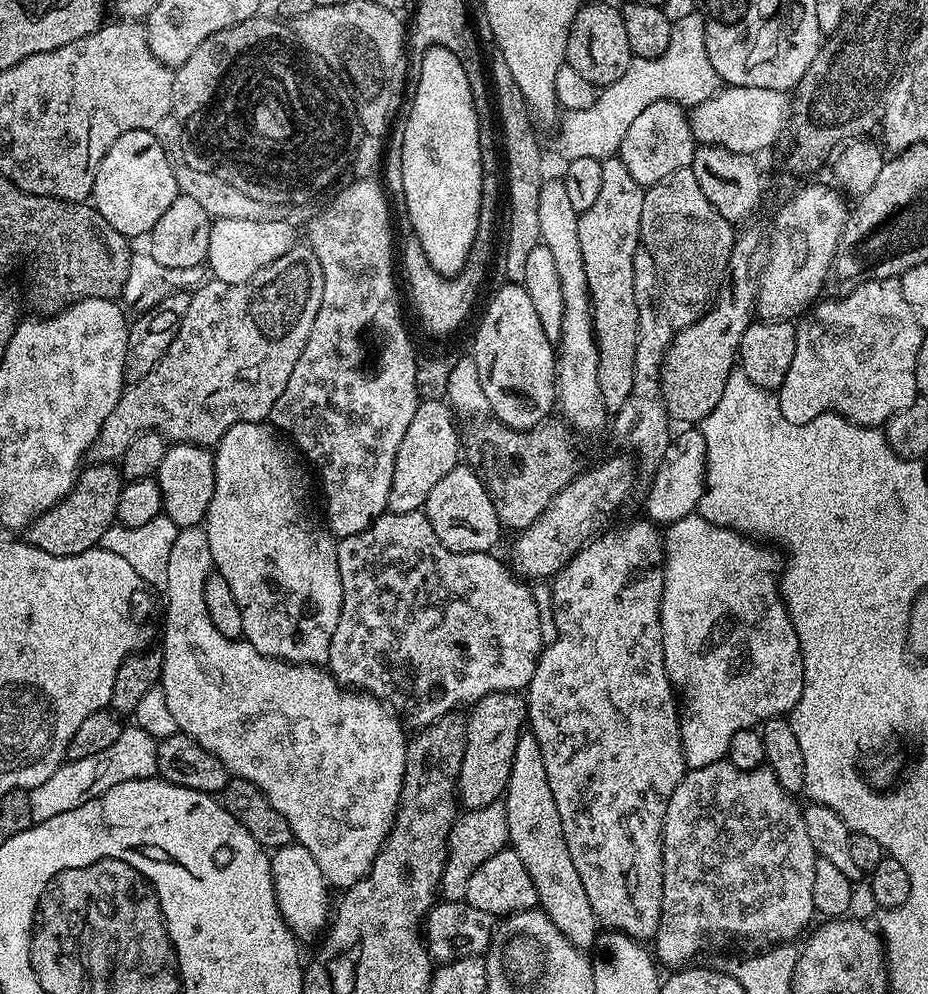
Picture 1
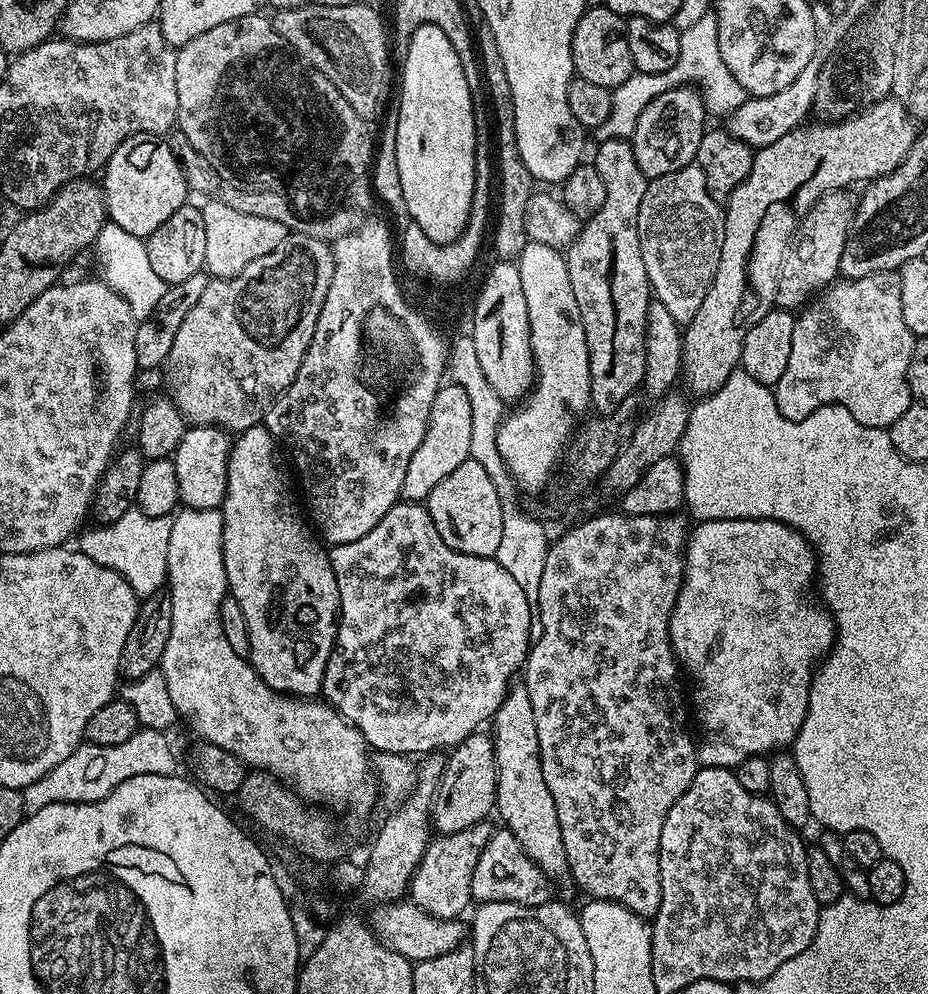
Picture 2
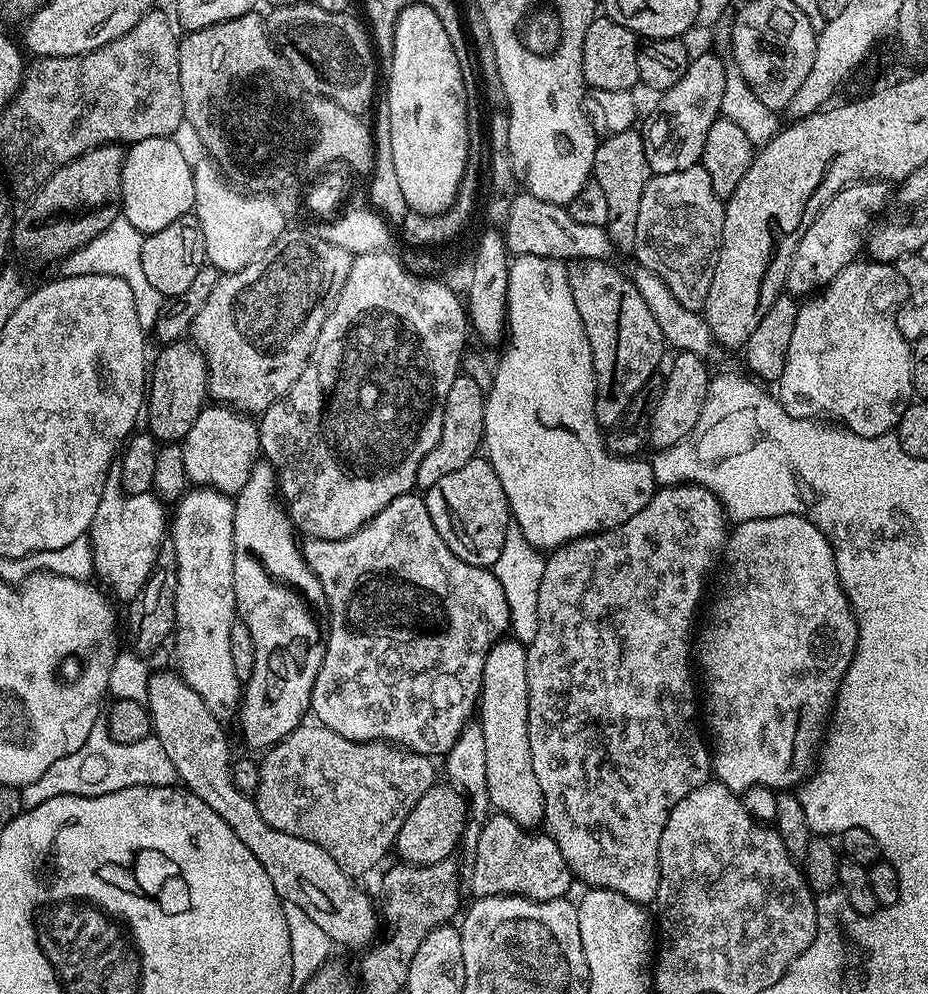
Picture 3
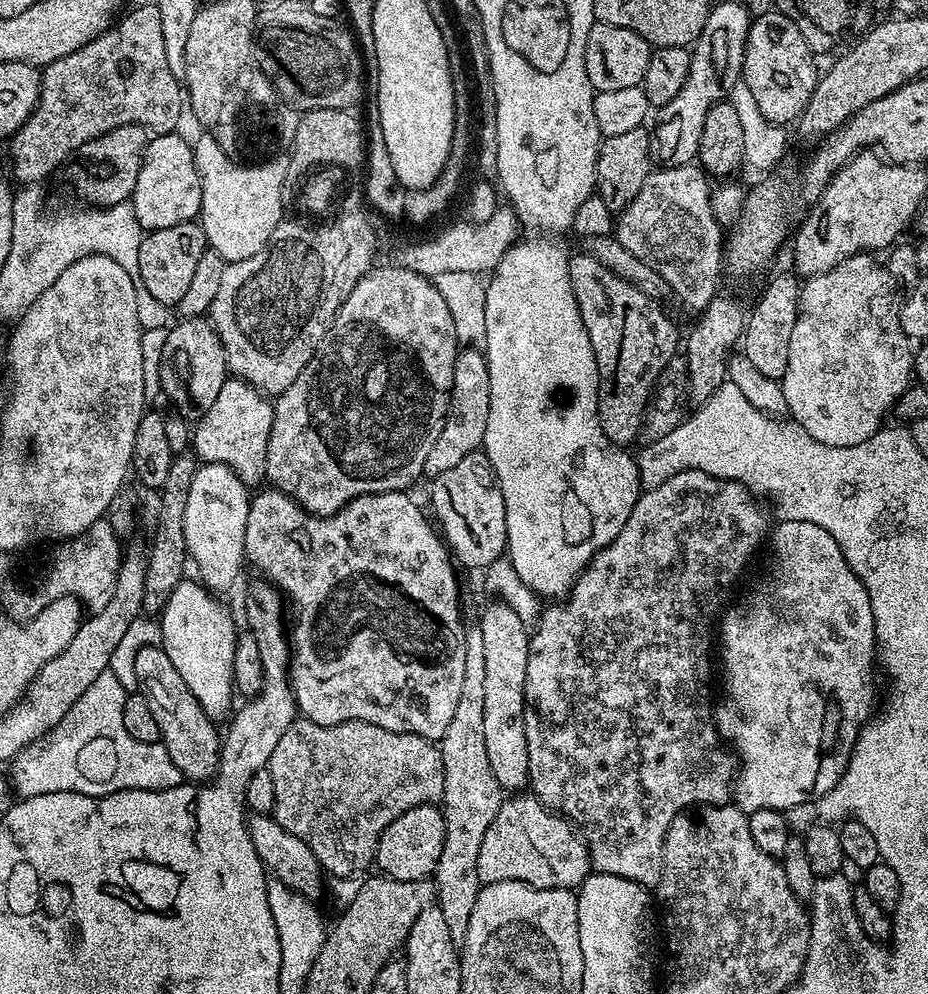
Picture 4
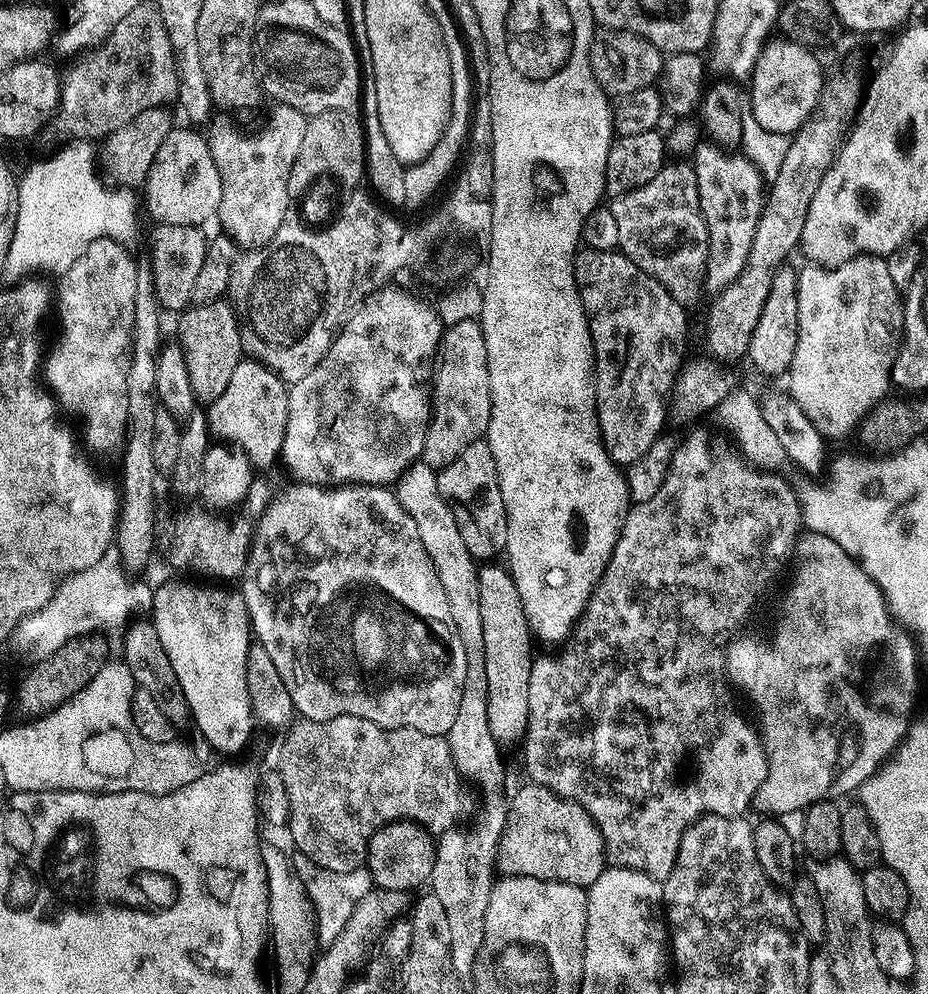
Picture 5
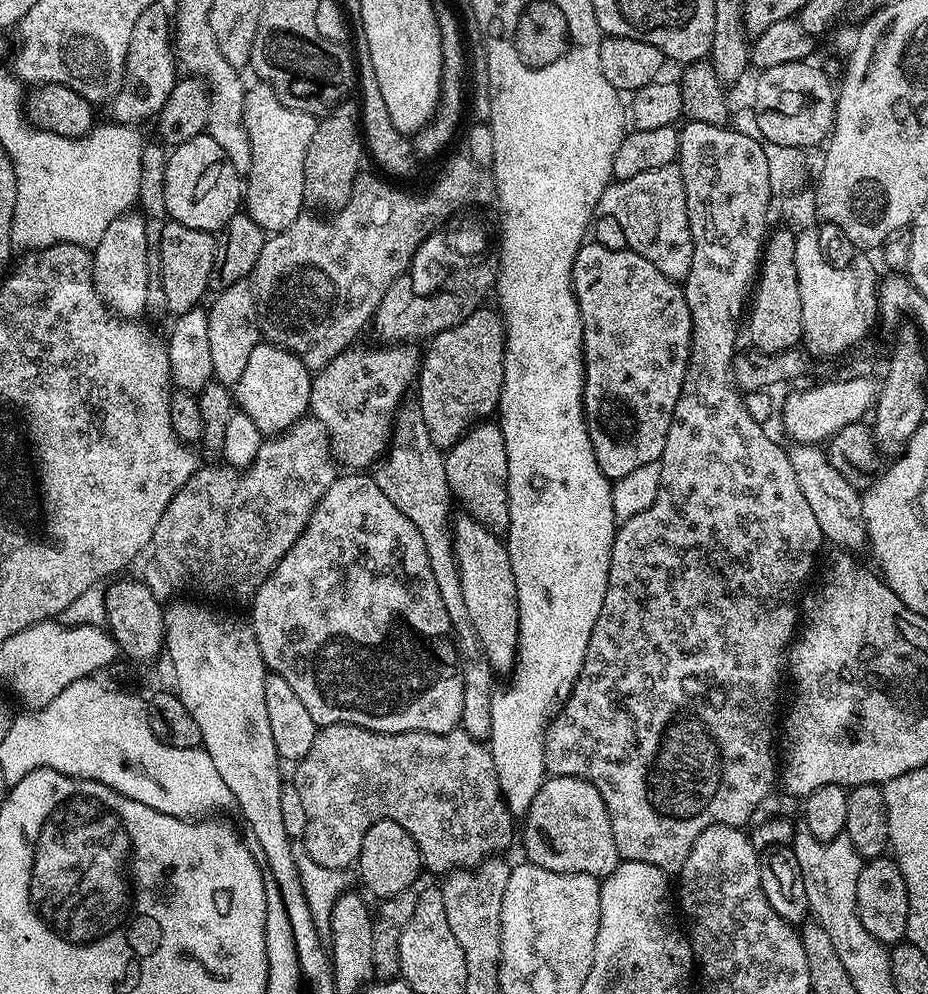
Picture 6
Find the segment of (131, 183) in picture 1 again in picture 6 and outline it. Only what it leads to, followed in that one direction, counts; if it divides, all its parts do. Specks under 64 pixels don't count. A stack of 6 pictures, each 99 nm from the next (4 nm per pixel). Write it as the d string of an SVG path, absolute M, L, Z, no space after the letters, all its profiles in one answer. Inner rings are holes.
M207 134L175 145L165 162L166 210L169 217L194 230L217 233L242 208L242 176L234 162Z

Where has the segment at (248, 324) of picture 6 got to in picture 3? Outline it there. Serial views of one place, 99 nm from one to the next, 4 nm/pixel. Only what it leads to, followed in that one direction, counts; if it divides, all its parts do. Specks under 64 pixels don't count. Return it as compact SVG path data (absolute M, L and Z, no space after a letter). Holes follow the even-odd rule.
M187 339L175 340L159 350L161 352L154 356L150 383L146 388L146 428L157 441L180 442L186 434L190 434L190 426L194 426L194 421L209 399L208 363L196 345Z

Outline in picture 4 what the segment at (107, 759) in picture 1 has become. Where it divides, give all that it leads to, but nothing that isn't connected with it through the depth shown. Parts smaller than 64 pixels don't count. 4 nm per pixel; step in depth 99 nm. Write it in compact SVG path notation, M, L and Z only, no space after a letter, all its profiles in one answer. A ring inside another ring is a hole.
M109 670L102 672L90 690L74 702L74 706L62 718L60 727L55 729L43 742L29 744L11 761L10 783L17 797L54 794L55 792L77 792L87 796L109 796L122 790L166 790L185 783L184 776L174 766L163 743L147 744L138 742L126 734L126 722L122 722L122 710L129 693L118 678Z

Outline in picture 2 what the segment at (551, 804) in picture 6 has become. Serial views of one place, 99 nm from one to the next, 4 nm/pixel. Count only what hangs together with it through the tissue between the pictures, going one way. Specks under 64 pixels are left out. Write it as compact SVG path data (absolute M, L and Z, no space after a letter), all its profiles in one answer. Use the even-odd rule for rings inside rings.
M500 826L493 831L490 842L486 842L486 850L478 858L478 866L474 866L474 874L470 885L472 900L480 904L490 902L510 902L521 904L527 908L542 906L553 899L553 881L522 850L518 838L510 834L510 830Z

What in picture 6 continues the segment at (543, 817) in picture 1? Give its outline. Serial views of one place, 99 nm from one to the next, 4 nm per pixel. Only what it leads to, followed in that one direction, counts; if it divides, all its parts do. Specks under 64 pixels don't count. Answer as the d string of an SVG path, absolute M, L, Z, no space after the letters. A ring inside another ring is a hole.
M460 514L452 521L452 549L460 571L463 597L478 642L490 662L493 673L511 673L520 651L518 642L518 586L510 566L507 543L495 536L473 516Z

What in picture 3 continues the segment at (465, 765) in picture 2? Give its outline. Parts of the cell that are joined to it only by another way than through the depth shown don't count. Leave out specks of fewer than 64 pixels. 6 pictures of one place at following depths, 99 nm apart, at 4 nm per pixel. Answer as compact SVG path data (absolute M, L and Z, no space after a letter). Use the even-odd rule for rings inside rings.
M448 782L433 784L422 798L418 798L418 802L414 802L414 810L406 814L406 822L402 822L396 835L395 855L400 855L397 857L406 864L433 864L449 859L452 851L461 847L469 816L469 801L459 788Z

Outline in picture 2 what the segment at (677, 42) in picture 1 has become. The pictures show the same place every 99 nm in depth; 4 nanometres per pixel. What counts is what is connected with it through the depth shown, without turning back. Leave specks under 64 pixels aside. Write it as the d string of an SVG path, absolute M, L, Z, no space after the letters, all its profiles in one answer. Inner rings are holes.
M715 11L702 14L702 19L694 22L694 26L681 31L678 62L674 62L670 70L662 74L633 71L632 76L626 78L626 82L612 89L610 118L606 118L606 122L599 128L599 135L618 140L631 138L638 126L638 118L642 118L642 110L646 110L646 106L650 106L650 102L654 102L658 94L666 94L666 90L685 86L695 86L704 97L705 113L712 115L713 112L721 118L731 116L734 110L738 110L738 106L742 106L744 101L749 99L742 82L738 82L738 78L730 74L730 66L726 66L722 50L718 48L718 18Z

